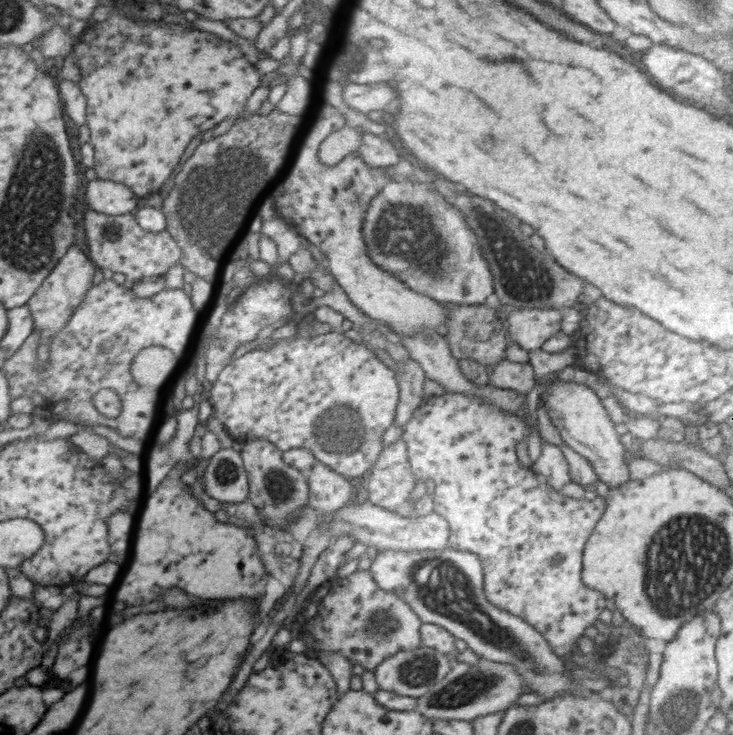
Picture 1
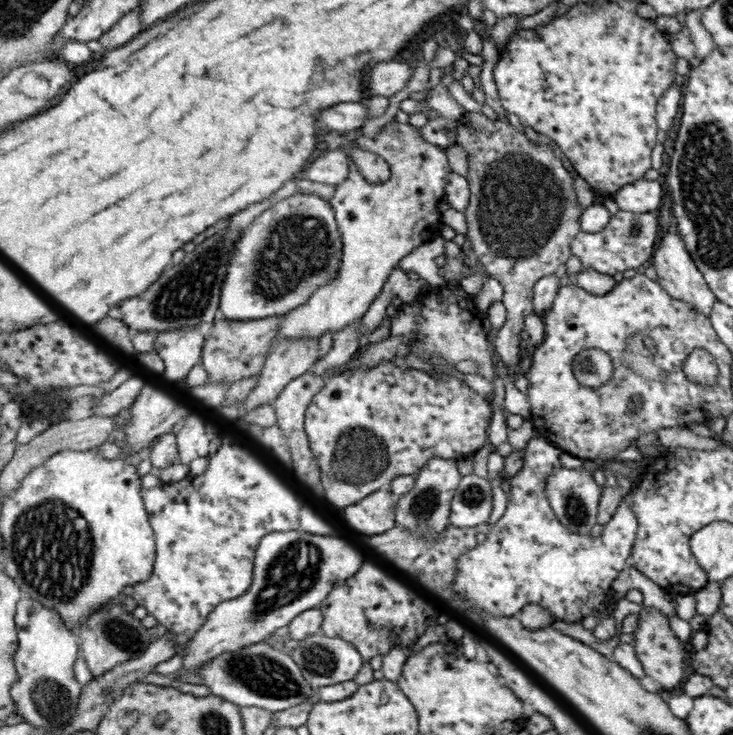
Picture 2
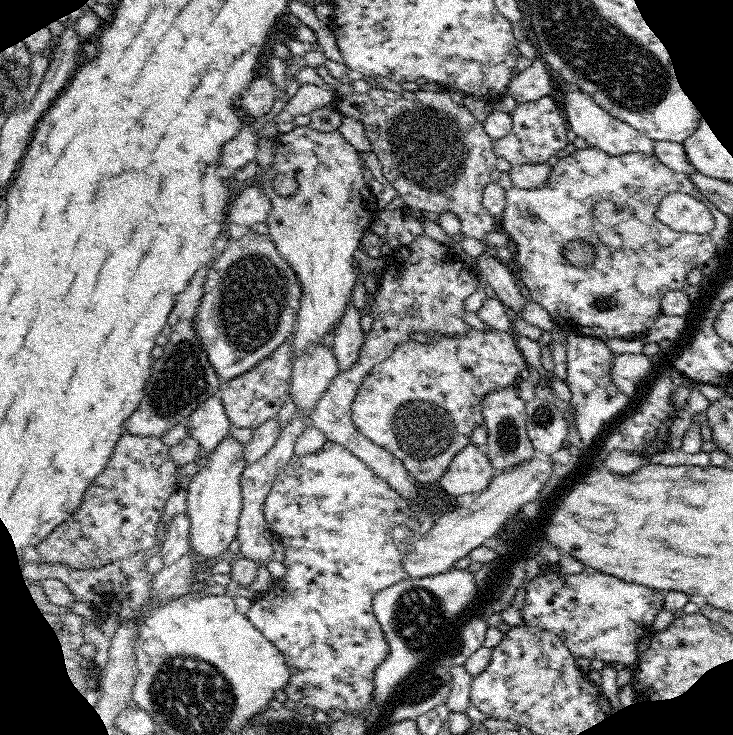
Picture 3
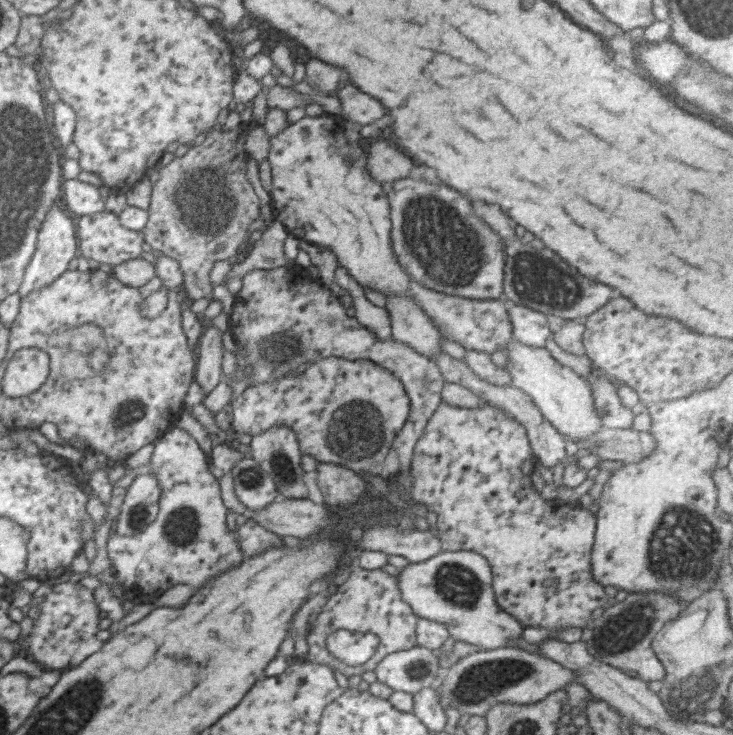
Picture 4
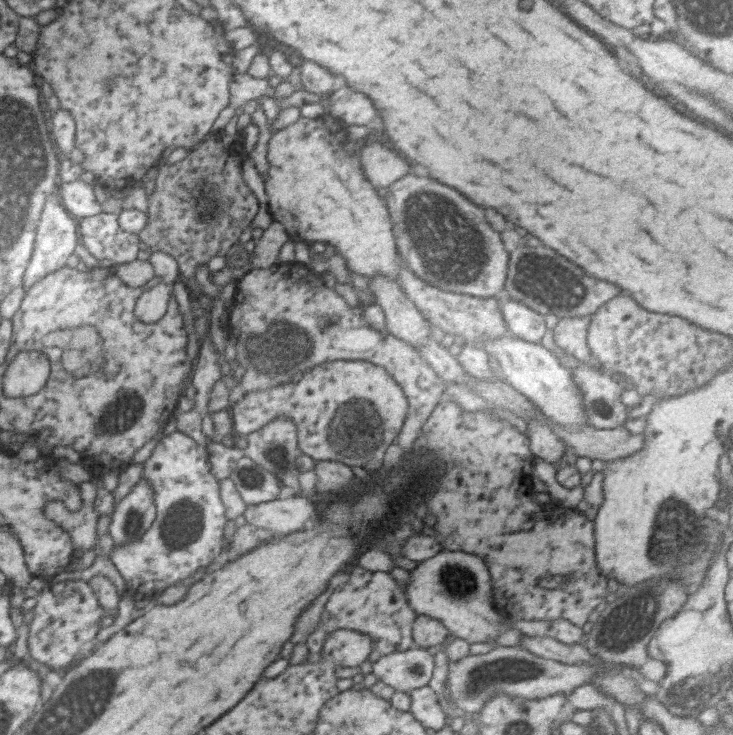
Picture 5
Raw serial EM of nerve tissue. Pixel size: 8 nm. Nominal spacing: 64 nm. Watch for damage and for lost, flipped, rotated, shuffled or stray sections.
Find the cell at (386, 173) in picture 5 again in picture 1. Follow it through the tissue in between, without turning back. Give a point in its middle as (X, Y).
(375, 151)

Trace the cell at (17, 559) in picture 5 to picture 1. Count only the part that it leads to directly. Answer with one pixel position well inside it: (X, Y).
(5, 543)

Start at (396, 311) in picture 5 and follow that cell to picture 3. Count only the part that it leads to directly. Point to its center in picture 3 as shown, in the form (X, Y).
(314, 371)

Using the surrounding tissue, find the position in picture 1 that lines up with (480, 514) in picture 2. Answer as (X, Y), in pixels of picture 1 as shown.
(220, 491)

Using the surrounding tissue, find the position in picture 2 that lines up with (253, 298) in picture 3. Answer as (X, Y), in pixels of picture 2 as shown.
(289, 251)

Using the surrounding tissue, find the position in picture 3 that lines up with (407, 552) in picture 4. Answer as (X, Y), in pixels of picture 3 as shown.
(444, 562)

